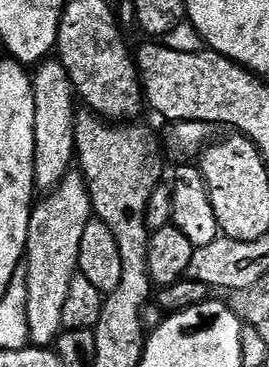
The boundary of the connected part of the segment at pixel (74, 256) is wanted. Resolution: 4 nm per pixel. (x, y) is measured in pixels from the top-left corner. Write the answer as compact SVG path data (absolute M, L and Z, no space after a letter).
M67 172L54 191L35 202L28 221L24 270L28 281L28 333L30 343L49 348L63 330L68 281L77 272L80 242L93 218L93 207L81 172Z

